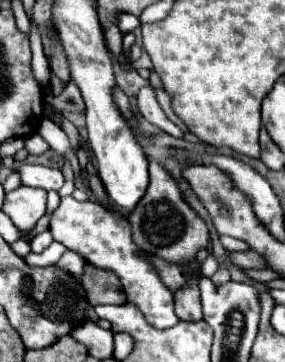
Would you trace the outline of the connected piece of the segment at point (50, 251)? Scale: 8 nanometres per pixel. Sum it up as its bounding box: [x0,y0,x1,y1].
[25,242,65,266]

